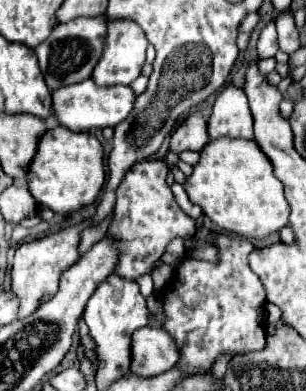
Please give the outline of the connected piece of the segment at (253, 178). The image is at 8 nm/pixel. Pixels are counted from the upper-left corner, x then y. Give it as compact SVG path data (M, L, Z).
M217 138L203 150L199 164L187 178L185 192L189 200L203 208L205 216L221 230L235 232L245 238L261 240L279 232L289 222L289 202L283 194L283 184L273 172L271 160L255 140Z

